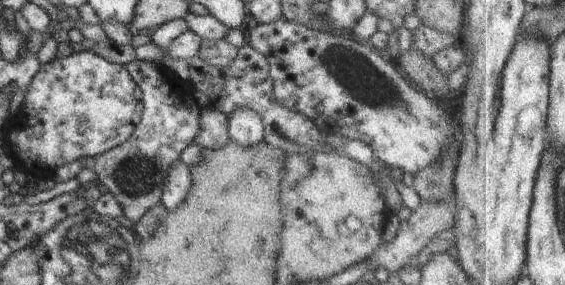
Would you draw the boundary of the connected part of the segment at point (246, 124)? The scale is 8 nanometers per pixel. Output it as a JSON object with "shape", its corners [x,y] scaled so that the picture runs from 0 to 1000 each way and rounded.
{"shape":[[[442,375],[416,379],[402,414],[409,488],[428,512],[450,512],[467,488],[467,432],[462,404]]]}

